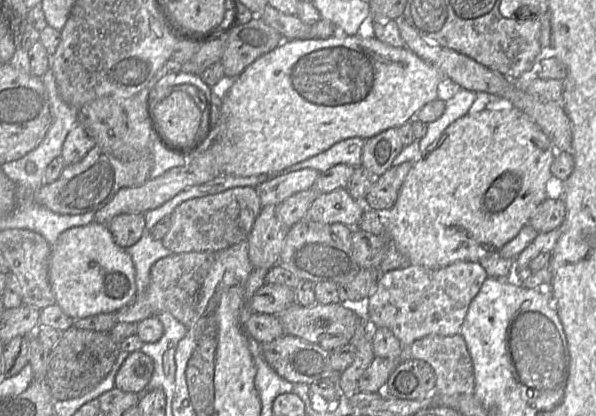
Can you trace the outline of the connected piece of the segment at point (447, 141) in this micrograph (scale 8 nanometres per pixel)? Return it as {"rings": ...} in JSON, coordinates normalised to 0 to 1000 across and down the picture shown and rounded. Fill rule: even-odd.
{"rings":[[[866,257],[839,264],[812,262],[804,269],[785,272],[755,298],[738,332],[727,341],[713,365],[705,365],[691,389],[691,401],[680,428],[661,495],[648,512],[644,555],[661,577],[664,596],[678,618],[683,637],[737,644],[765,630],[804,630],[807,620],[819,611],[837,606],[883,538],[888,538],[891,519],[903,493],[918,476],[914,450],[918,433],[926,423],[923,401],[930,375],[931,361],[921,329],[899,296]]]}

